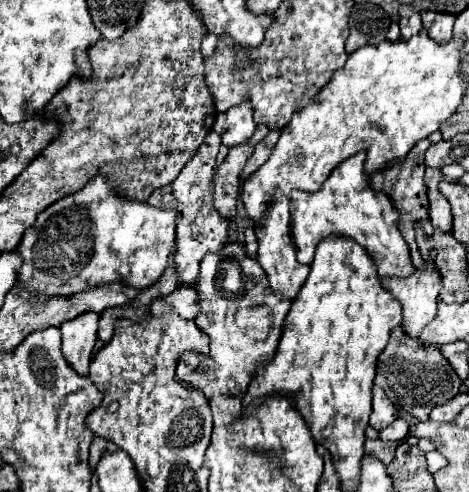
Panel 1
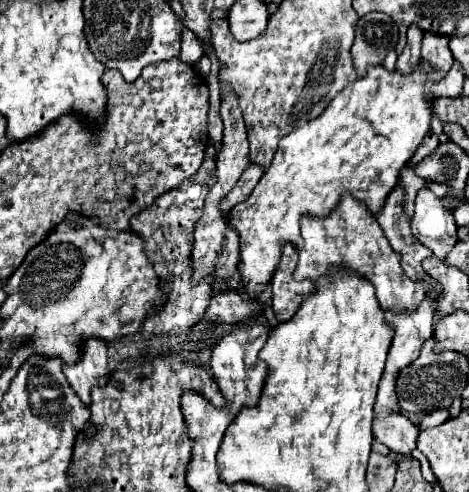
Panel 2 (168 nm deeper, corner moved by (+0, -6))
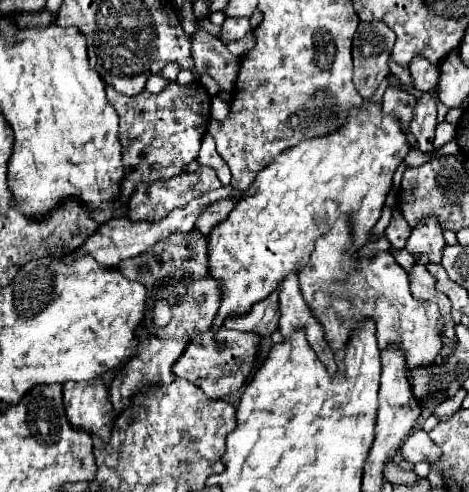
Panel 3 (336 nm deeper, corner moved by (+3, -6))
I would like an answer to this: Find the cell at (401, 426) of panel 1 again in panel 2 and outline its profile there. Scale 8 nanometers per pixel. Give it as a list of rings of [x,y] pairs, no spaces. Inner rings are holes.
[[[440,408],[440,410],[434,410],[434,412],[430,412],[430,414],[427,414],[418,425],[418,428],[422,431],[428,428],[438,426],[448,419],[448,408]]]

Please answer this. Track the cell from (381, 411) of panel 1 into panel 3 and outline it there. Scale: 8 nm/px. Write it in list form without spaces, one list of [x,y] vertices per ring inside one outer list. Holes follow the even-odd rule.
[[[417,430],[413,432],[401,446],[401,456],[411,462],[411,464],[417,464],[417,462],[429,462],[429,464],[435,464],[441,456],[441,450],[437,444],[431,442],[431,438],[427,436],[425,430]]]

